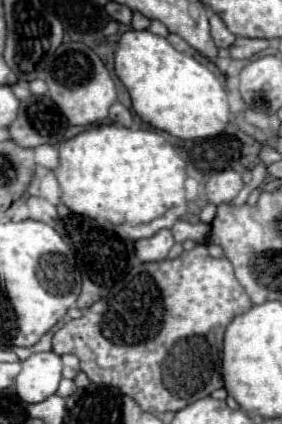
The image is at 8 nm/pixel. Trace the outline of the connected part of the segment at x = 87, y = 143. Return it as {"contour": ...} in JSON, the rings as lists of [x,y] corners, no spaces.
{"contour":[[[97,125],[59,147],[59,167],[55,177],[61,185],[63,203],[77,215],[95,219],[101,227],[115,231],[123,239],[153,237],[159,229],[169,229],[187,213],[185,199],[185,161],[173,145],[169,145],[157,131],[127,129],[121,125]]]}

